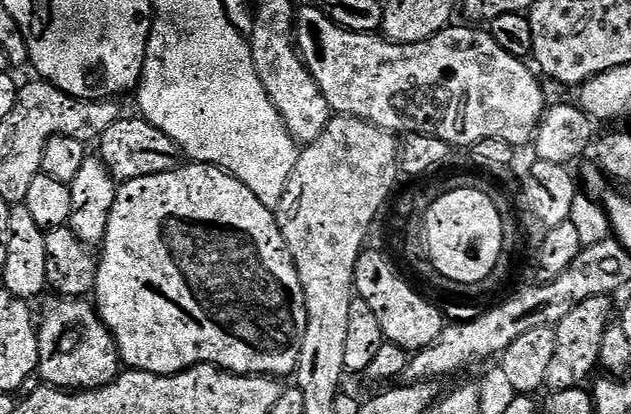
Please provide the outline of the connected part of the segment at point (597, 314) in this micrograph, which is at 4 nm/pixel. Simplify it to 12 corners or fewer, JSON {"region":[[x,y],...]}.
{"region":[[587,297],[555,324],[545,387],[580,387],[599,367],[614,300]]}

